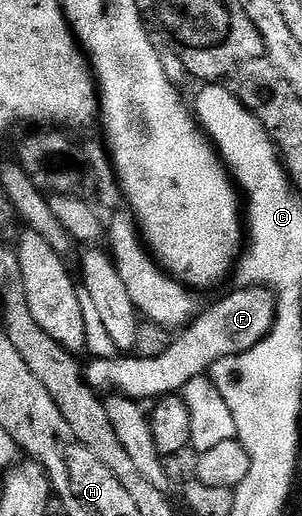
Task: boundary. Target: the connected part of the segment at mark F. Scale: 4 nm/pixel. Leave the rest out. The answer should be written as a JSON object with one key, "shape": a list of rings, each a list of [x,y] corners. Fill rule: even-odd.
{"shape":[[[249,286],[237,288],[237,291],[231,293],[229,296],[221,299],[219,302],[215,303],[213,306],[209,307],[205,312],[198,313],[193,321],[187,326],[180,334],[182,334],[178,339],[177,337],[170,343],[166,352],[163,355],[157,357],[143,358],[140,356],[118,356],[116,358],[93,358],[90,361],[90,366],[86,365],[84,367],[85,372],[85,382],[92,390],[98,392],[116,392],[118,394],[124,394],[126,398],[132,398],[134,401],[148,402],[147,400],[153,398],[152,400],[159,400],[169,394],[176,394],[184,391],[187,383],[190,383],[194,378],[204,377],[219,360],[225,358],[230,358],[233,355],[241,355],[243,352],[250,351],[251,348],[257,346],[261,343],[263,339],[268,336],[271,328],[274,326],[274,320],[277,318],[277,302],[271,290],[268,287],[263,286]]]}

